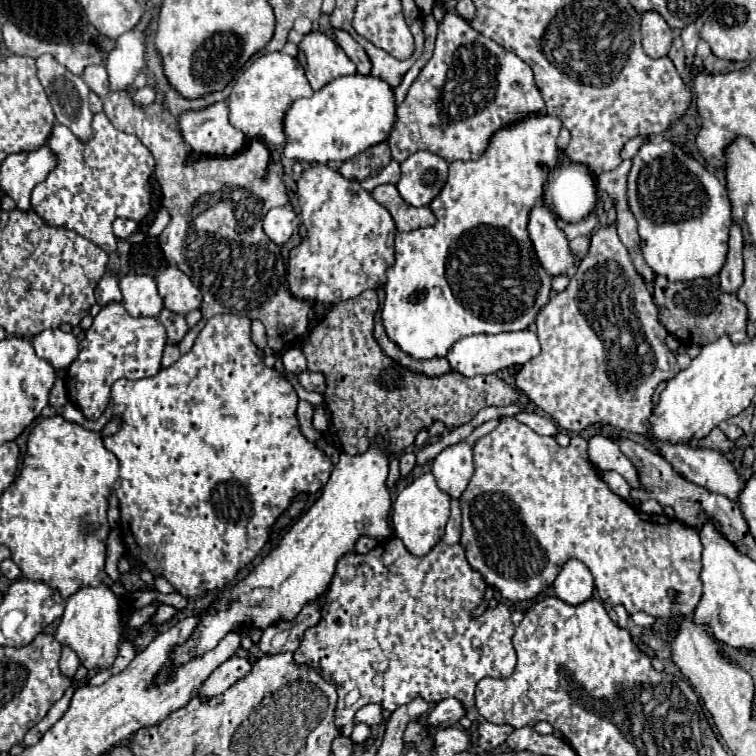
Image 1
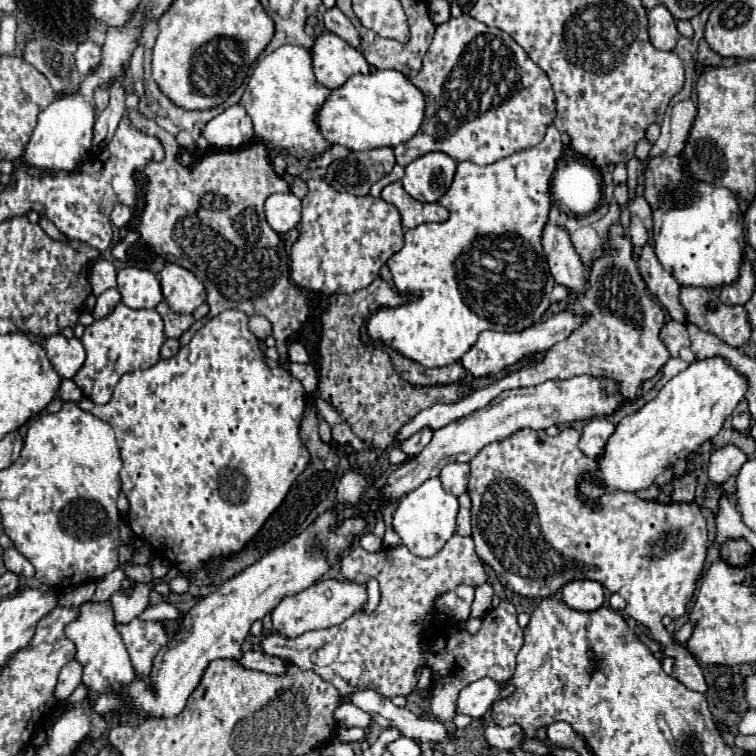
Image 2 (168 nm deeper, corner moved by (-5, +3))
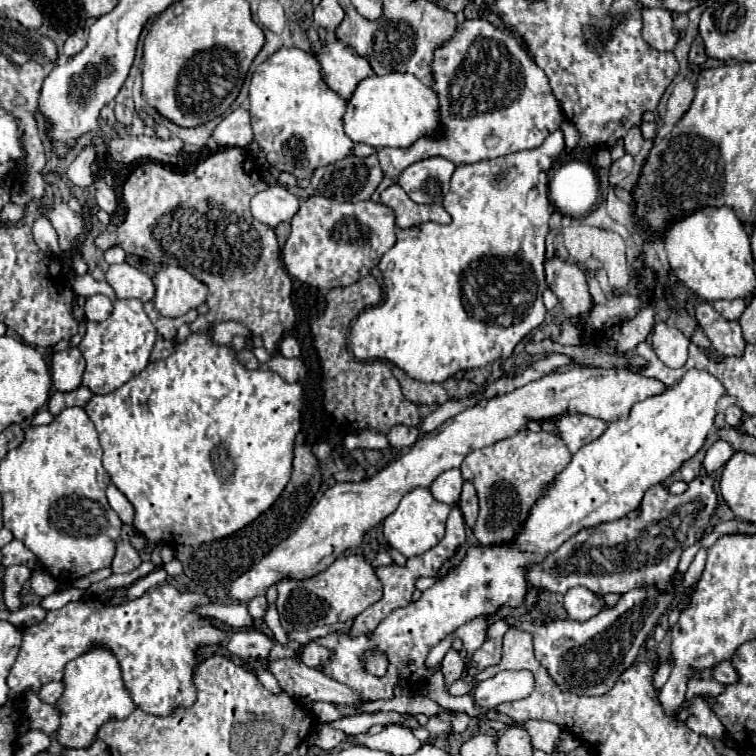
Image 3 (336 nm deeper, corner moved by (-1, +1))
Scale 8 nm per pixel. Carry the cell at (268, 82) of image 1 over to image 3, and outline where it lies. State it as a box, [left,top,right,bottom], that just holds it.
[249,49,353,179]

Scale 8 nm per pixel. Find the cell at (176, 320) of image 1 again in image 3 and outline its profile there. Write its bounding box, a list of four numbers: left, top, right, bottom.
[145,301,197,339]

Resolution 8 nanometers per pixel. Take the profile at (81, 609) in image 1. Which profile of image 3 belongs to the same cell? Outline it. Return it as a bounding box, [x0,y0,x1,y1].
[55,649,135,749]

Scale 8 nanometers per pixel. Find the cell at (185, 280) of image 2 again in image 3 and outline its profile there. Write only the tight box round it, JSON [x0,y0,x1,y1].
[155,267,207,317]

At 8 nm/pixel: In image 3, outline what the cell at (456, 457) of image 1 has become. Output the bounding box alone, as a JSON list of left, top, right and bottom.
[429,469,463,505]

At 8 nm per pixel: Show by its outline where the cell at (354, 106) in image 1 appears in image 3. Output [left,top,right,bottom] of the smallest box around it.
[345,73,441,149]

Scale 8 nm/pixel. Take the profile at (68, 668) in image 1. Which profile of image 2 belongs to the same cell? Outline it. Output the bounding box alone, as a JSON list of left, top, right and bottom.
[57,659,83,701]

